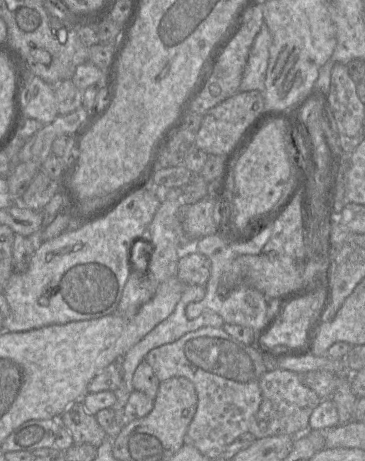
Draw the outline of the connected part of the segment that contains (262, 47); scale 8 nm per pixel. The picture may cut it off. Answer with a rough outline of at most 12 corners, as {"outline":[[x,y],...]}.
{"outline":[[264,23],[249,51],[240,92],[265,91],[271,33]]}

